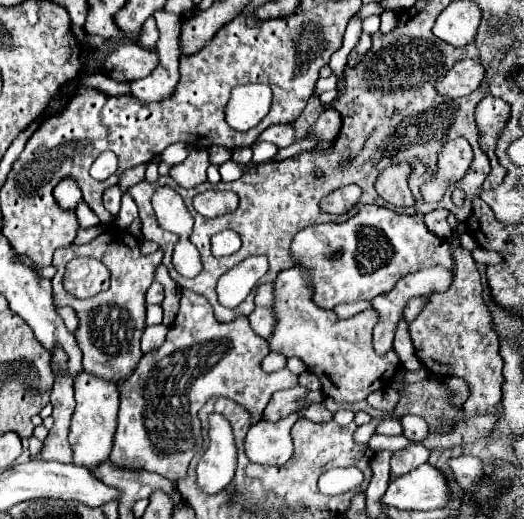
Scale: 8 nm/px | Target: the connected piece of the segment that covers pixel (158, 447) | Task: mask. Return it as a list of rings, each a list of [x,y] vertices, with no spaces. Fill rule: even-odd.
[[[184,289],[178,315],[168,329],[164,345],[146,353],[130,379],[118,383],[120,411],[114,449],[110,461],[114,467],[146,467],[170,481],[184,479],[194,447],[202,447],[198,409],[210,397],[228,397],[244,405],[254,417],[260,417],[274,391],[298,385],[292,371],[266,373],[260,363],[268,355],[268,343],[258,337],[248,317],[232,323],[216,321],[212,305],[202,295]]]

